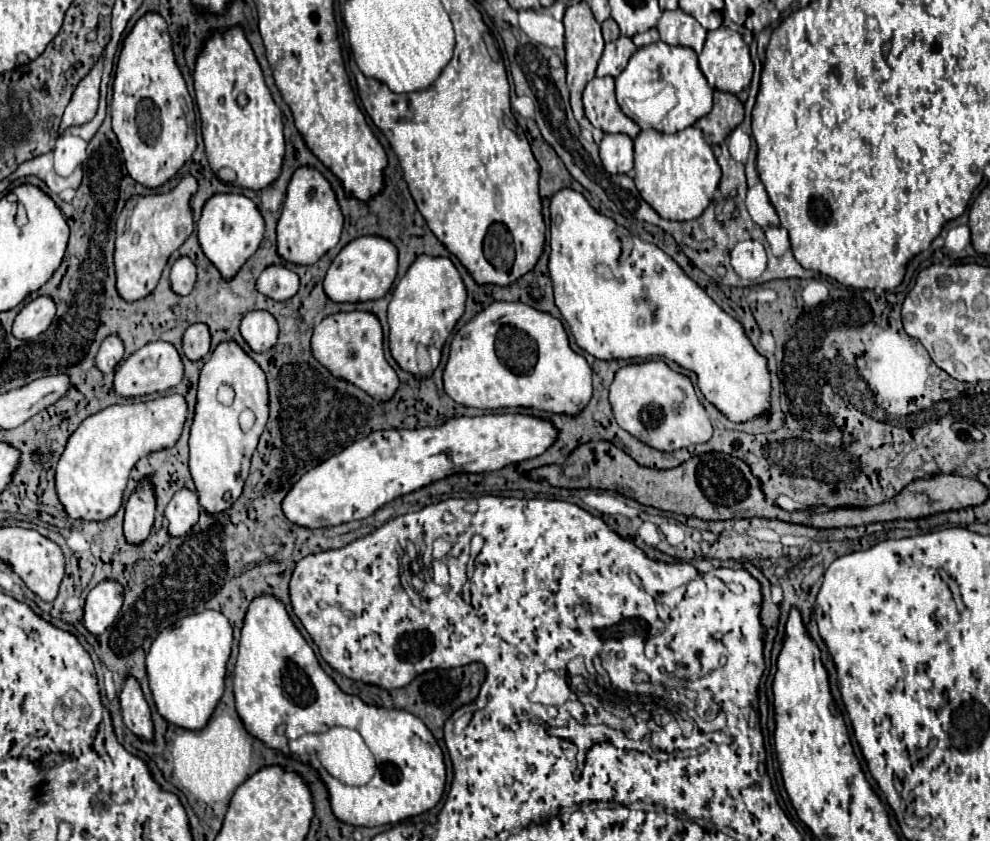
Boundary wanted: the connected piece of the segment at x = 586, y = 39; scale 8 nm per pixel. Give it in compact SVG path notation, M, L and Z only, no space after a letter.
M580 1L576 5L570 5L566 9L566 15L563 17L563 24L565 27L565 69L568 71L568 91L570 91L570 105L572 105L572 111L574 111L574 117L576 121L580 123L580 127L589 129L592 131L594 141L599 144L602 140L603 133L601 130L595 129L590 125L590 121L586 119L584 115L584 109L582 109L582 91L584 91L584 85L594 77L596 73L596 65L602 57L604 51L604 39L601 31L601 24L594 19L588 3Z

